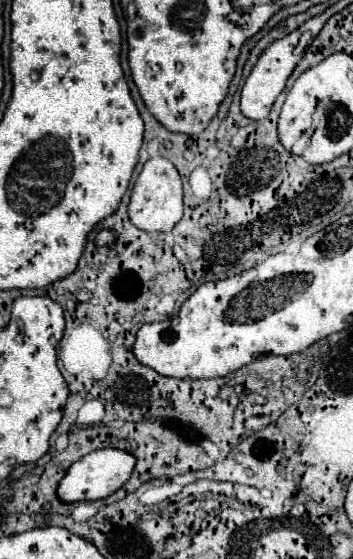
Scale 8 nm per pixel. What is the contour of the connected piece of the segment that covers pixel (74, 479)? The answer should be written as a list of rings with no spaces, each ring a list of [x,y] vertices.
[[[96,450],[68,468],[66,476],[58,484],[56,496],[60,498],[60,502],[66,504],[80,500],[102,500],[110,496],[114,490],[118,490],[130,478],[134,462],[136,460],[132,458],[132,454],[124,454],[124,450]]]

